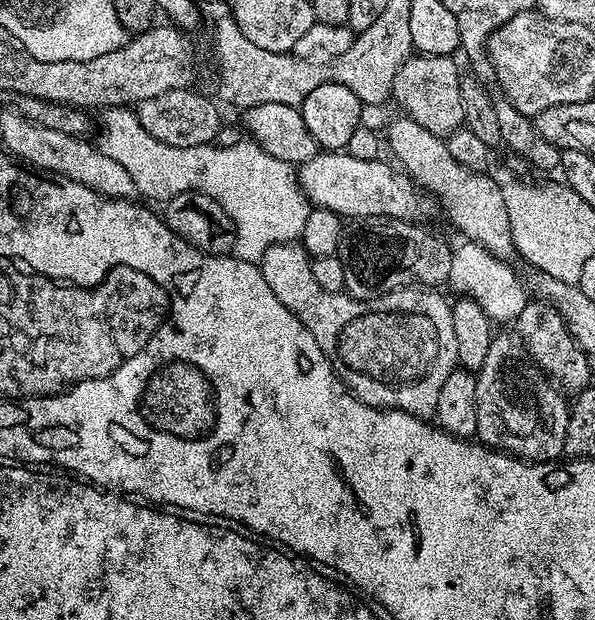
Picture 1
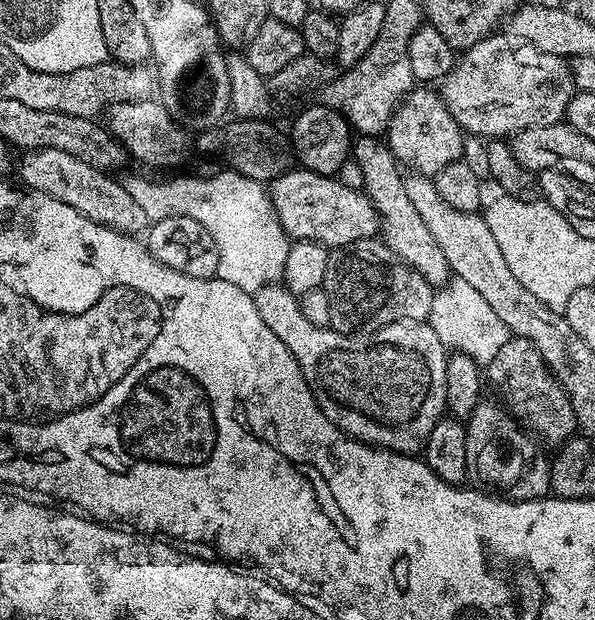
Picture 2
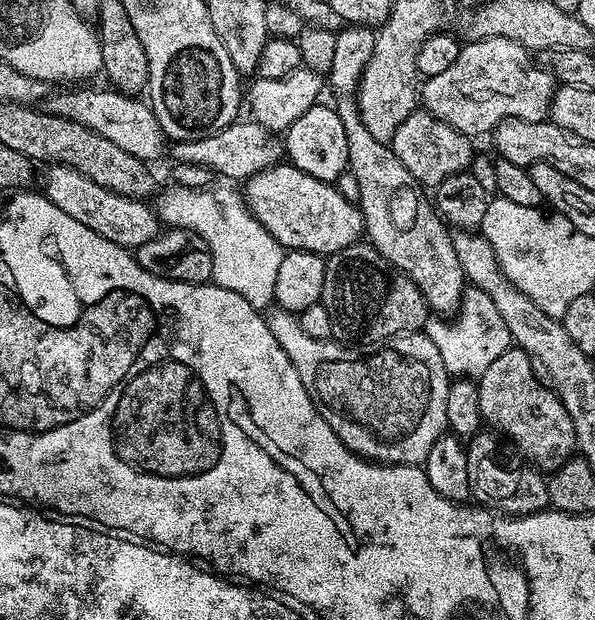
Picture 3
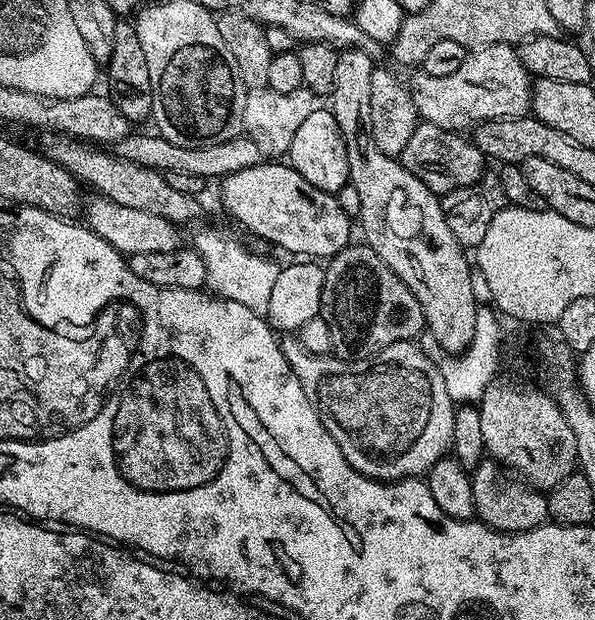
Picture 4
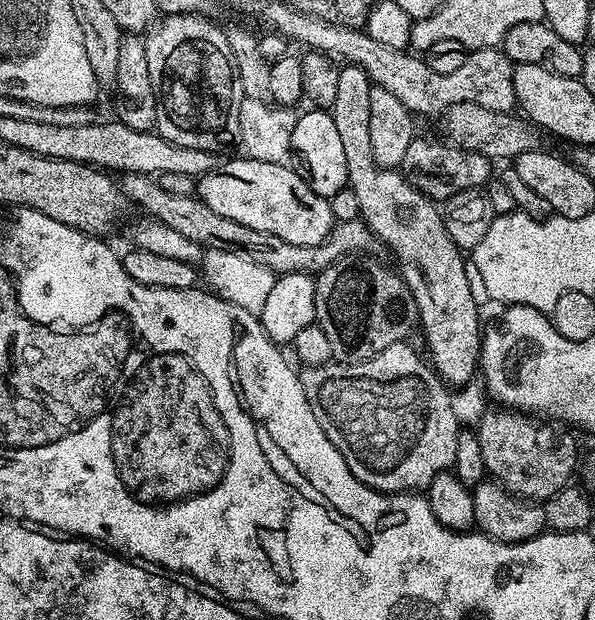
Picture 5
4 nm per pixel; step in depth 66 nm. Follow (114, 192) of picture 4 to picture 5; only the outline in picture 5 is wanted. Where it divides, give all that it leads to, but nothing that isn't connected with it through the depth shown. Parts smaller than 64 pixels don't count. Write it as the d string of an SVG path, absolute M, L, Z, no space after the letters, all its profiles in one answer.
M129 172L119 181L118 185L125 197L131 203L133 200L134 203L138 204L151 219L159 220L166 226L173 227L183 237L190 238L191 242L200 244L204 250L209 248L239 250L241 253L251 257L253 262L268 268L269 271L275 274L283 274L285 272L318 274L323 268L330 267L336 260L341 260L343 256L367 253L369 251L368 247L371 246L372 242L374 243L373 232L360 218L337 223L333 227L332 233L318 246L296 246L294 242L286 242L282 238L274 238L274 234L266 234L262 230L250 230L250 226L242 226L238 222L234 222L234 218L222 218L222 214L214 214L214 210L210 210L210 206L206 206L206 202L202 202L199 195L172 194L167 190L162 190L157 177L147 172Z

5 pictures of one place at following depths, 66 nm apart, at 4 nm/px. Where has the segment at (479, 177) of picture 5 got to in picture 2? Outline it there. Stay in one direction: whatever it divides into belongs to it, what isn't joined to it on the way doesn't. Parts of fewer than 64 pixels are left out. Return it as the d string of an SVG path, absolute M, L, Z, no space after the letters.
M416 86L408 93L388 124L386 143L401 165L409 164L412 167L409 169L424 176L435 177L446 165L461 159L466 136L443 99L437 93L435 96L428 88L431 87Z

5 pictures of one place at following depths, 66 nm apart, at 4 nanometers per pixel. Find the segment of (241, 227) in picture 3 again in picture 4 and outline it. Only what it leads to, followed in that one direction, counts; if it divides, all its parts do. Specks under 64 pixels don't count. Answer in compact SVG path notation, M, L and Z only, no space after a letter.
M198 228L193 232L190 242L206 265L207 291L238 302L260 315L267 313L271 289L280 269L278 264L248 250L236 237L218 228Z

